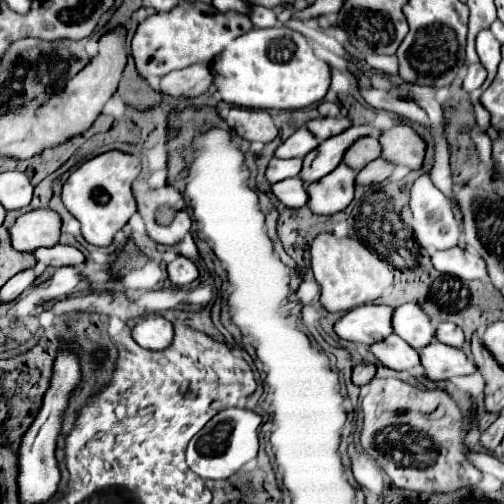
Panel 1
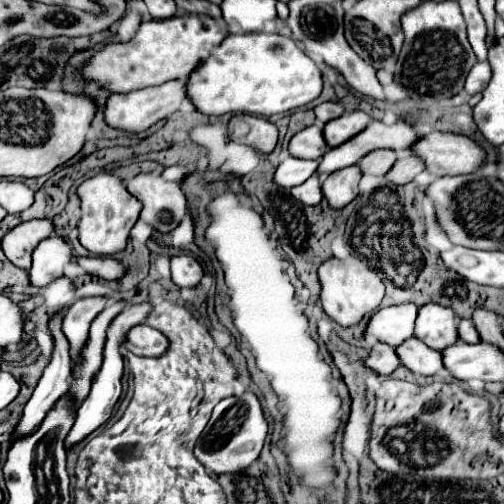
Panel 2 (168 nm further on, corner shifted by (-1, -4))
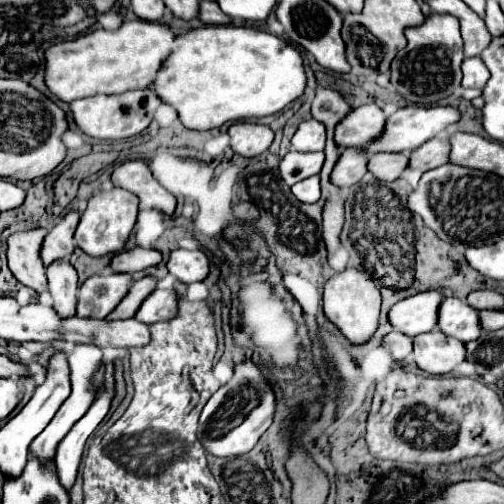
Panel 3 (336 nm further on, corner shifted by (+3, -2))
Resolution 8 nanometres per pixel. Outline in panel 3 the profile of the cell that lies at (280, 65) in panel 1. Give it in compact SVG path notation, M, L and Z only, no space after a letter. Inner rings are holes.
M207 25L175 37L173 53L153 81L163 103L175 107L179 121L193 131L209 131L227 121L267 117L281 111L305 89L299 51L285 39L249 27Z

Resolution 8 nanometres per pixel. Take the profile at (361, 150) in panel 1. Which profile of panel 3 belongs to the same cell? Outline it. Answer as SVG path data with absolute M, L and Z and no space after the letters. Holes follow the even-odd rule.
M375 153L369 161L369 171L379 181L395 181L409 165L407 153Z

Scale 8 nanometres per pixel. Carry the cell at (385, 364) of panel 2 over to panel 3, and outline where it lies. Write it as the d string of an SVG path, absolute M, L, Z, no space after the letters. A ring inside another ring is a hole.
M391 331L391 333L383 339L383 345L391 349L391 353L393 353L393 359L395 359L395 361L403 361L403 359L411 353L413 337L403 335L401 331Z

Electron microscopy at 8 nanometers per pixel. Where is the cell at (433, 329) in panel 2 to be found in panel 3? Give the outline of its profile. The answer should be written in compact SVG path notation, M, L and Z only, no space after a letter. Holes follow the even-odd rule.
M447 297L441 303L437 329L451 337L457 337L463 343L475 341L483 333L479 325L479 311L457 297Z

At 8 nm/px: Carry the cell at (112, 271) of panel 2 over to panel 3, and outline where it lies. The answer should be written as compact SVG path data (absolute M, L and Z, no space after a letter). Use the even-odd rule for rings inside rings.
M135 247L131 251L121 251L113 257L111 267L117 273L135 273L135 271L143 271L147 267L153 267L157 263L161 263L163 255L157 249L145 249L145 247Z

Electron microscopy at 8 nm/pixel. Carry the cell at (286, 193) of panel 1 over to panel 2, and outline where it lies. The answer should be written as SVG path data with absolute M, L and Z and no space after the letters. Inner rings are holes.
M319 175L309 177L303 185L295 187L295 189L289 189L289 193L291 193L297 201L301 201L303 205L317 205L317 203L323 199L323 195L321 195L321 179L319 179Z

